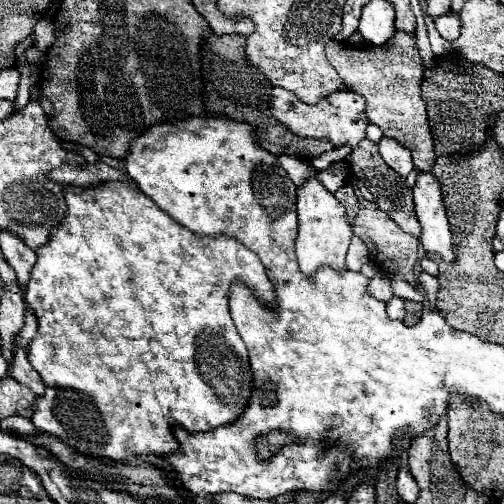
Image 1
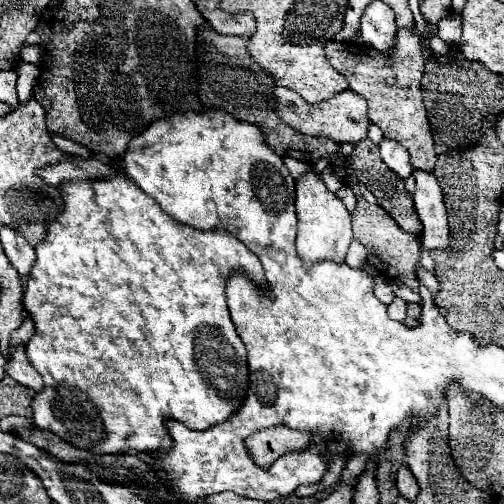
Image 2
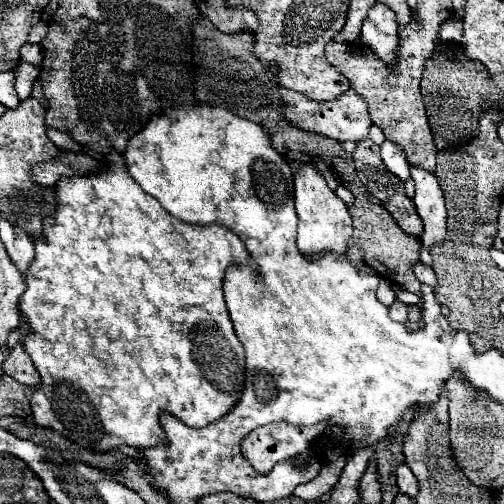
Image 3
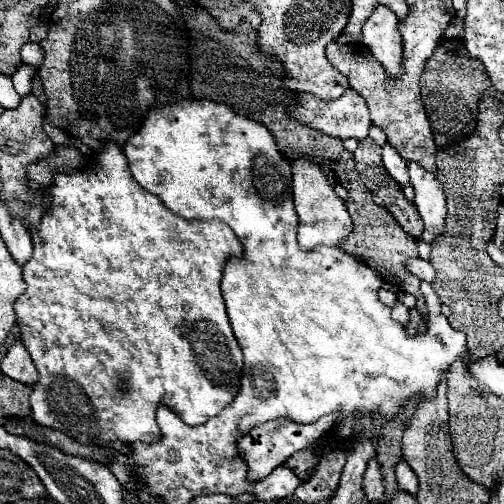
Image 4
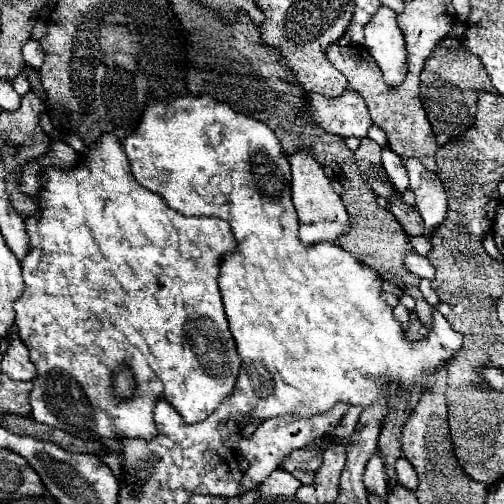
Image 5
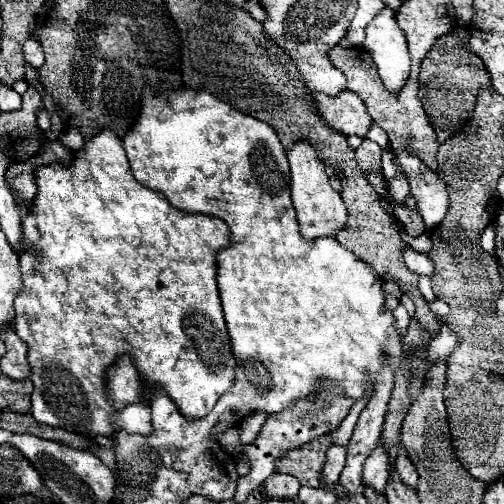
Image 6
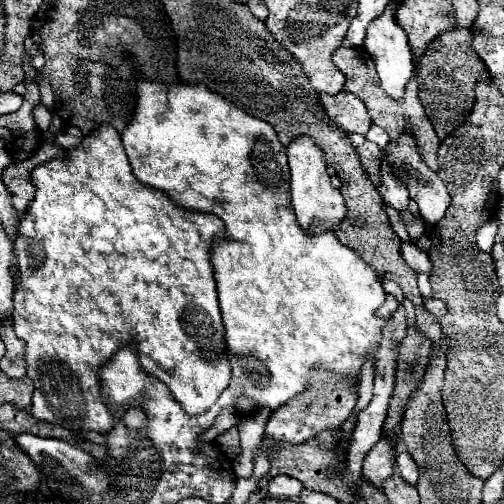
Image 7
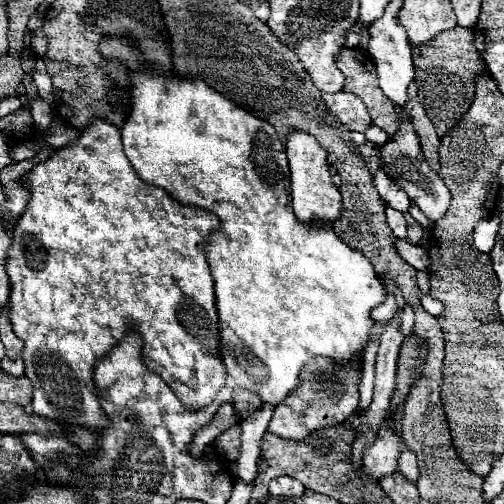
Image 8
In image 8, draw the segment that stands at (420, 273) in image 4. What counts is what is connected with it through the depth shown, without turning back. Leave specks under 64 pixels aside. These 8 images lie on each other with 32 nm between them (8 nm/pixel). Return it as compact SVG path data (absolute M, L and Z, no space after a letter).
M396 238L396 250L398 250L398 254L410 264L410 266L414 266L416 270L428 270L428 252L426 252L426 248L422 248L422 246L414 246L414 244L410 244L408 240L402 240L402 238Z

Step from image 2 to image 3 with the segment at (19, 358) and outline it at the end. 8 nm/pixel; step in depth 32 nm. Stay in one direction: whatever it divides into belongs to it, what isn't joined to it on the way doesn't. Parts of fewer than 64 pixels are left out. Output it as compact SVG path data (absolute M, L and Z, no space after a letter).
M16 344L14 348L10 348L10 352L6 354L4 360L4 374L12 376L16 382L26 384L26 386L40 386L40 376L30 360L30 356L26 354L22 344Z

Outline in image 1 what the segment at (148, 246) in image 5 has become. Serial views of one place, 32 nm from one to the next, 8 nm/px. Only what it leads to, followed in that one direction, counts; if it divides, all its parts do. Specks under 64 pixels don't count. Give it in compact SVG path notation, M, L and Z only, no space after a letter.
M104 182L96 186L66 184L64 198L68 210L60 224L52 228L48 242L36 250L38 260L30 272L30 280L26 284L24 294L26 306L38 318L38 332L28 344L28 360L46 384L46 392L38 396L38 400L34 402L32 424L40 432L50 432L58 436L62 442L70 444L72 448L78 448L78 452L122 460L128 456L166 456L174 452L178 448L178 442L170 428L174 424L180 424L186 430L206 432L236 420L244 412L248 396L252 392L252 370L248 364L246 346L244 342L240 342L240 336L234 330L234 322L230 318L228 288L234 280L242 280L264 304L272 304L276 300L276 294L272 292L272 282L268 280L266 270L260 264L260 258L230 236L200 236L190 232L188 228L172 220L166 212L162 212L158 204L152 198L148 198L140 188L130 186L126 182Z

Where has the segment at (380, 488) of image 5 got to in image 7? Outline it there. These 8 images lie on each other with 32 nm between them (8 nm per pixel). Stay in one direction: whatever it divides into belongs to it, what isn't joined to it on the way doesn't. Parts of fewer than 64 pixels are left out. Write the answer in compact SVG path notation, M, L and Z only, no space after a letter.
M382 432L372 452L368 452L368 458L364 458L362 466L364 478L380 488L382 482L394 474L394 464L396 464L396 440L386 436L386 432Z

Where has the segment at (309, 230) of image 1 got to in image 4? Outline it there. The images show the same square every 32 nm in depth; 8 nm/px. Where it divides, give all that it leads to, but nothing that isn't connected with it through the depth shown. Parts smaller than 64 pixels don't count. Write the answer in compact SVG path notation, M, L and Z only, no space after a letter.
M294 158L292 162L292 200L300 218L298 226L298 242L302 248L316 248L316 246L338 246L342 238L352 232L350 214L340 196L336 196L332 184L324 176L322 168L306 158Z

